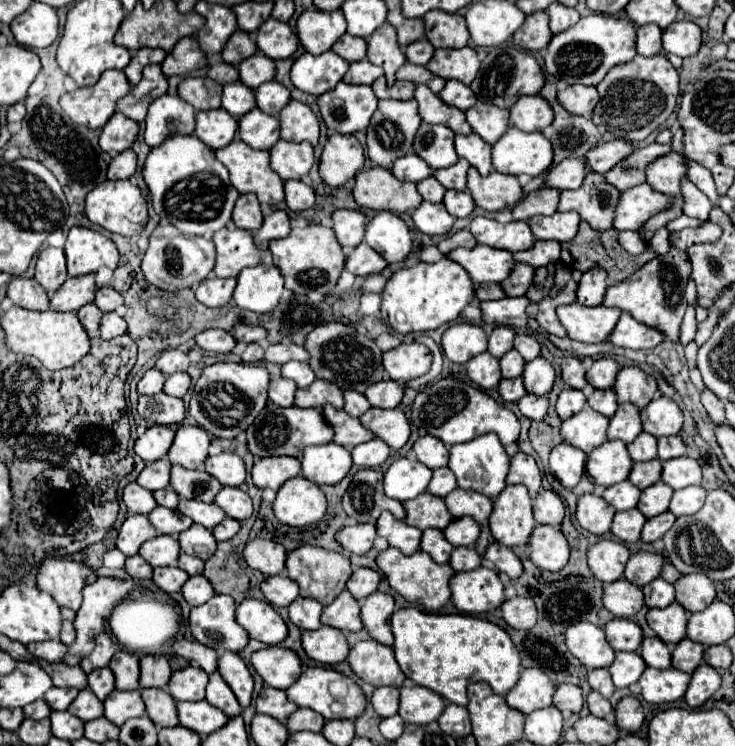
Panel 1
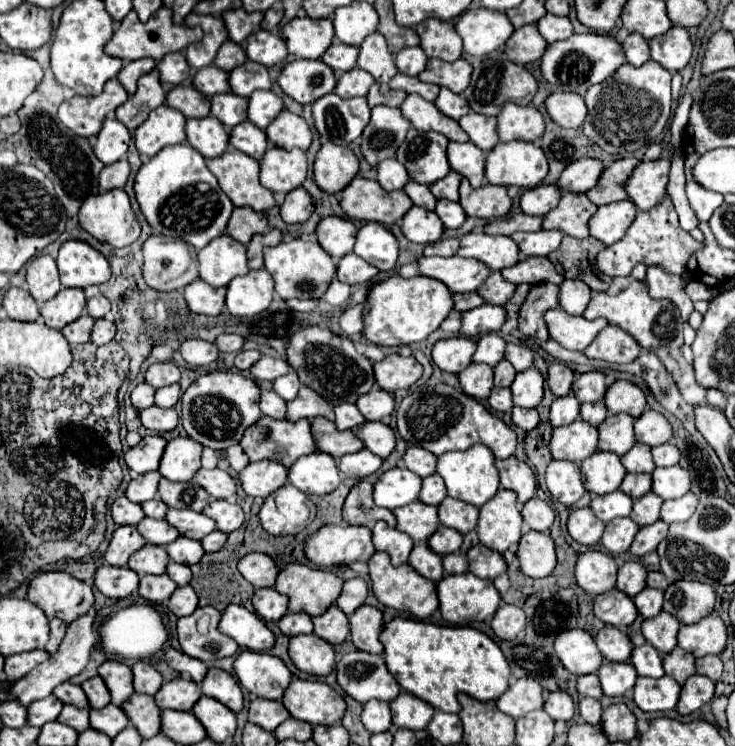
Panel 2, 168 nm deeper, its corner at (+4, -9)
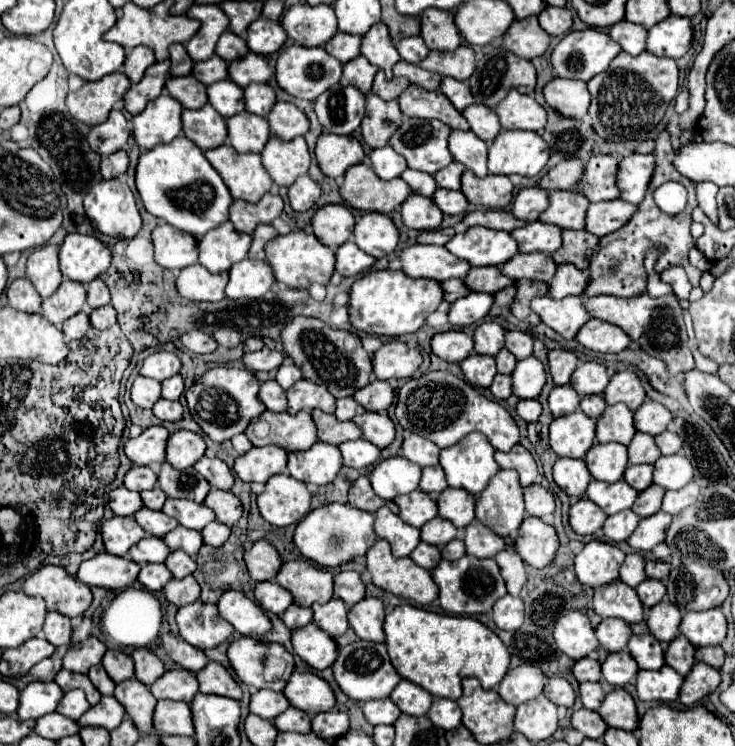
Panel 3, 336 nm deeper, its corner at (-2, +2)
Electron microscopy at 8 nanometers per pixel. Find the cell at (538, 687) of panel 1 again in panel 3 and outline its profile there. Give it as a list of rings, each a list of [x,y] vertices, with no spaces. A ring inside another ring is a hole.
[[[522,664],[504,676],[504,680],[498,686],[498,694],[504,702],[518,706],[542,694],[544,682],[546,678],[540,668],[534,668],[534,664]]]

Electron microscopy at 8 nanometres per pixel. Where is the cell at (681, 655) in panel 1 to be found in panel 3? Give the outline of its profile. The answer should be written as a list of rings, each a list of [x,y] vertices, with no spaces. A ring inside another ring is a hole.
[[[682,634],[676,636],[664,650],[664,662],[678,674],[688,676],[694,666],[694,646]]]

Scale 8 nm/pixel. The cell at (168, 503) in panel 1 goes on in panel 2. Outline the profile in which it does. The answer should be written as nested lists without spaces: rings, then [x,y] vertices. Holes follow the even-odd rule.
[[[152,499],[152,501],[146,501],[142,503],[142,509],[148,517],[152,519],[164,519],[166,511],[168,511],[168,505],[162,501],[162,499]]]

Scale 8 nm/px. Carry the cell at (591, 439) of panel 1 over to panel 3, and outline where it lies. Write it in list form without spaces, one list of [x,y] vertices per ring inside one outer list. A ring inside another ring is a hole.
[[[582,410],[554,418],[550,424],[550,448],[558,456],[584,458],[596,438],[594,424],[596,420],[586,416]]]

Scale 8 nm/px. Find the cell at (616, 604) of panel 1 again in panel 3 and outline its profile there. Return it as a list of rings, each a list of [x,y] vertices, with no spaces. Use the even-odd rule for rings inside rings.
[[[614,580],[610,584],[596,588],[592,606],[594,606],[594,612],[602,618],[616,616],[628,624],[636,624],[644,620],[642,602],[638,600],[636,590],[624,584],[622,580]]]

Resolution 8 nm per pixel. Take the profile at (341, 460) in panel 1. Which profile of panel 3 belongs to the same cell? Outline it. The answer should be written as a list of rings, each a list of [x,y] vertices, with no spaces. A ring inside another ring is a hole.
[[[314,442],[312,448],[288,454],[290,476],[304,484],[330,484],[342,468],[342,456],[336,446]]]

